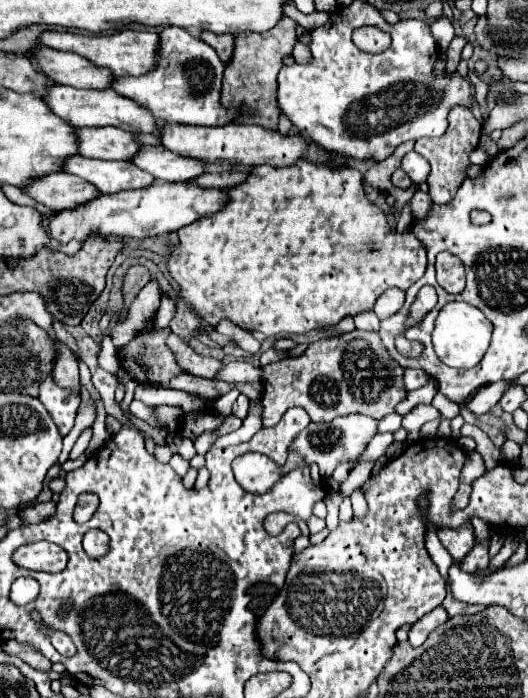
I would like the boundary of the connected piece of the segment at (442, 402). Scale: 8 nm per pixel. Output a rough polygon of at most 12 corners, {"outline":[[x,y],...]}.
{"outline":[[436,394],[434,402],[442,418],[458,416],[460,406],[444,394]]}

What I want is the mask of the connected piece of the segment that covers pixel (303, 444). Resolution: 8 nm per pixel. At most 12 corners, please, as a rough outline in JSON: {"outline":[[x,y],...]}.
{"outline":[[364,414],[310,422],[294,440],[286,470],[316,462],[328,478],[358,458],[378,432]]}

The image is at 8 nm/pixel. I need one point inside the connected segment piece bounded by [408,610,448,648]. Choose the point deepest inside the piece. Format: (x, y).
(420, 630)

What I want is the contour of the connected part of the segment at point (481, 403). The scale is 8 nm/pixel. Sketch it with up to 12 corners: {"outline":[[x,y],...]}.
{"outline":[[496,382],[480,388],[468,402],[466,408],[474,414],[488,412],[502,390],[512,384]]}

